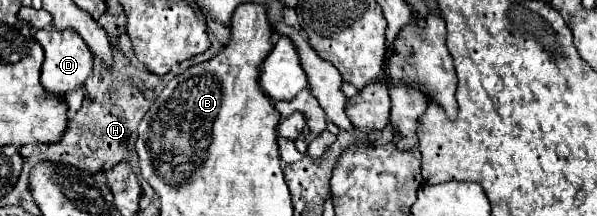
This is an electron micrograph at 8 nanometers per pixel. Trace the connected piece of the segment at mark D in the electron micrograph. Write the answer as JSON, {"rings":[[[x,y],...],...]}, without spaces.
{"rings":[[[47,27],[35,33],[35,41],[39,39],[39,45],[45,51],[45,61],[41,69],[41,83],[43,87],[53,95],[65,95],[67,91],[81,87],[85,79],[91,75],[93,69],[93,53],[87,49],[87,43],[81,41],[79,33],[75,31],[59,31],[55,27]]]}

